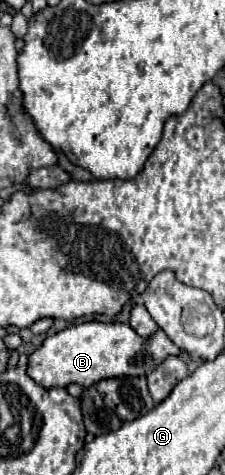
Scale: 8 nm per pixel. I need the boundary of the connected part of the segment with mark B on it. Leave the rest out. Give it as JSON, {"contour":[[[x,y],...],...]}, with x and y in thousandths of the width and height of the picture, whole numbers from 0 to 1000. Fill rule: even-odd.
{"contour":[[[391,676],[204,709],[204,718],[124,756],[124,789],[196,815],[293,815],[311,806],[400,815],[480,794],[658,789],[747,747],[800,747],[800,735],[711,693],[676,709],[640,714],[604,705],[569,680]]]}

